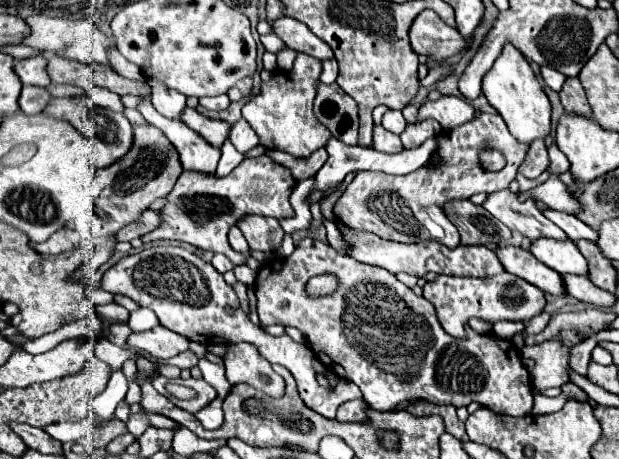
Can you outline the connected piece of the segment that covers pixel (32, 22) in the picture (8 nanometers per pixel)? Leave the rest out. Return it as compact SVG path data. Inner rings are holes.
M28 16L26 24L30 28L30 34L22 40L22 44L38 50L38 52L50 52L56 56L64 56L64 58L72 58L78 60L82 64L106 64L114 70L112 62L110 62L110 48L114 46L112 38L104 36L90 20L64 20L64 18L50 18L50 16Z

